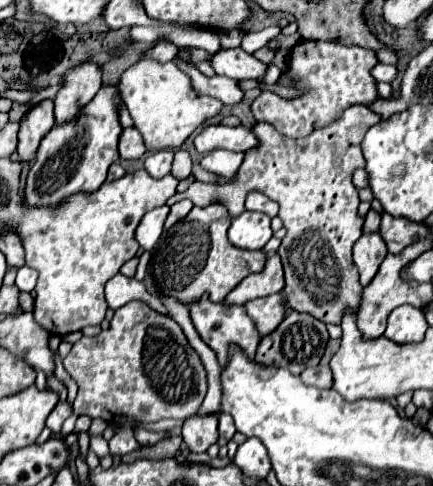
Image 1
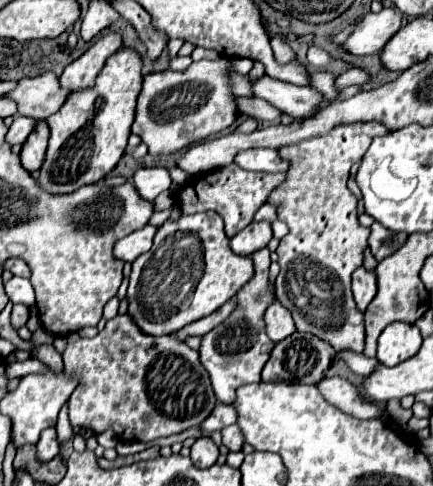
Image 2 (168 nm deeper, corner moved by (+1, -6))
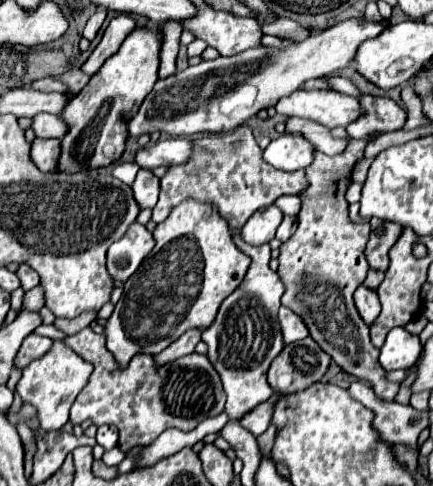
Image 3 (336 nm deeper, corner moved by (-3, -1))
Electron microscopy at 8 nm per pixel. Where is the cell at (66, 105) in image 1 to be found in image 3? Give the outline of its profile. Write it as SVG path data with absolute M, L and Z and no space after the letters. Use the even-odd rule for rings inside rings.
M118 15L110 21L110 25L106 27L104 31L104 37L102 41L96 45L96 49L92 51L92 55L86 59L86 63L80 67L82 73L86 75L92 75L94 71L98 71L102 67L102 63L114 53L120 49L122 41L136 29L136 23L134 19L130 19L128 15Z

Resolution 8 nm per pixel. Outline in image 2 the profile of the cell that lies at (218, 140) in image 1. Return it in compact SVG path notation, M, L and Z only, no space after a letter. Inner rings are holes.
M276 148L244 150L242 154L236 156L234 162L244 170L254 170L254 172L286 172L290 168L290 162L280 158Z

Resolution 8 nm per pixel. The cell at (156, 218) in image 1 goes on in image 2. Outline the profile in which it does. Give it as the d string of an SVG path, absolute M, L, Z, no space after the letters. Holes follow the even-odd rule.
M144 226L136 232L132 232L130 236L118 240L114 244L114 256L120 258L122 262L132 262L136 260L140 254L148 252L150 246L152 246L152 238L156 234L156 228L154 226Z

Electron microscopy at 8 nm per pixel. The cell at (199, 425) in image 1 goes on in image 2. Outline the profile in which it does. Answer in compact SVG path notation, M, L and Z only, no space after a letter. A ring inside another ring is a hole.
M198 438L194 442L194 446L192 446L190 458L192 458L194 466L198 466L198 468L210 468L218 460L218 446L210 438Z

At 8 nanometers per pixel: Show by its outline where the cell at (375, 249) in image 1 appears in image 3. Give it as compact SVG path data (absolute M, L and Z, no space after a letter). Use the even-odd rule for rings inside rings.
M364 283L356 289L354 293L354 301L358 307L358 313L362 315L362 319L370 325L374 321L374 317L378 317L380 313L380 301L374 289L368 289Z

